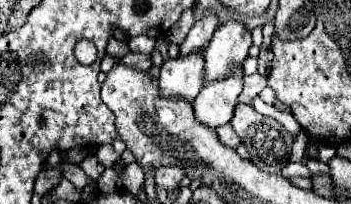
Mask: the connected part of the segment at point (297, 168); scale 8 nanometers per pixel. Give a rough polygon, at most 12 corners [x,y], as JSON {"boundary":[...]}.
{"boundary":[[287,163],[281,171],[287,179],[311,177],[303,163]]}

